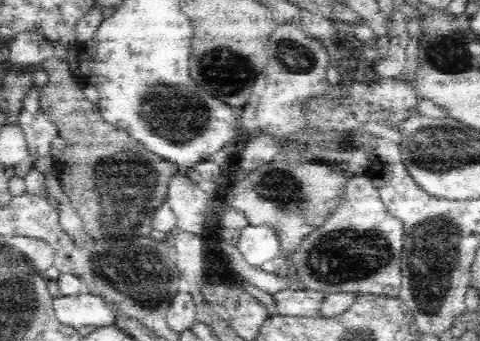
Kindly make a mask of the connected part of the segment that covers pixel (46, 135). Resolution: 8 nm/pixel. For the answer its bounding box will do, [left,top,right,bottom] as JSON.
[18,86,58,160]

